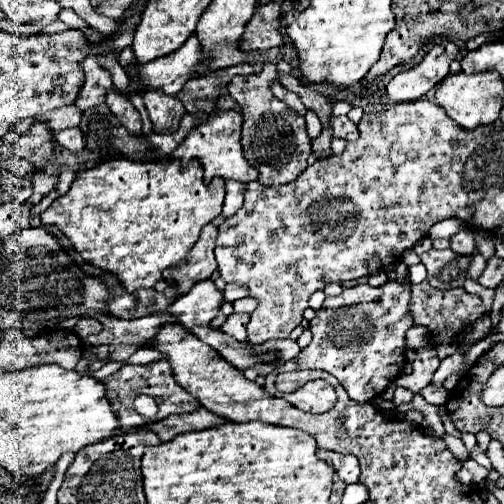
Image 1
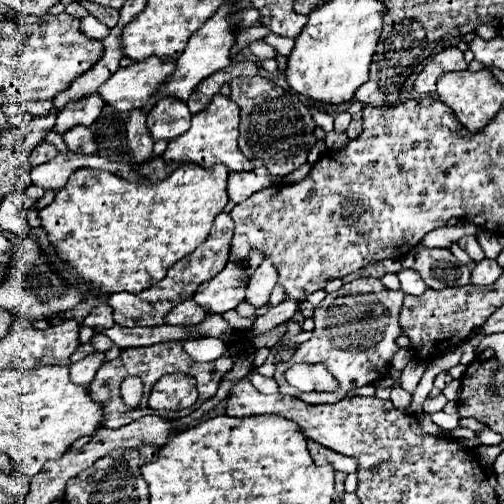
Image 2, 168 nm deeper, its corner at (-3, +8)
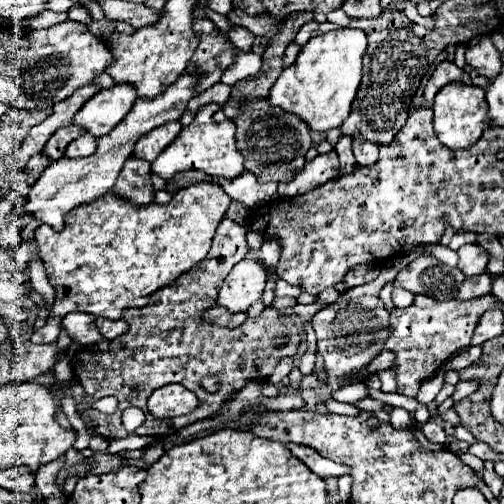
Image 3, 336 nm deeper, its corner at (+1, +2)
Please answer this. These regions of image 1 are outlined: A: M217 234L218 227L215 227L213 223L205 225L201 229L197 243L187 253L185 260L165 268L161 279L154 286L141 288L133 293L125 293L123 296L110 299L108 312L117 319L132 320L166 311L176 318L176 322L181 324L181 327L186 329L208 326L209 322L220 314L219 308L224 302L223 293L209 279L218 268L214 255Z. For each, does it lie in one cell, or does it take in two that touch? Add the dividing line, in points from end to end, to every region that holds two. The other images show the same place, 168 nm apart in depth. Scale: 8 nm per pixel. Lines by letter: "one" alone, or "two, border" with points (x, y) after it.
A: two, border (208, 279), (197, 281), (183, 295), (178, 296), (166, 310)

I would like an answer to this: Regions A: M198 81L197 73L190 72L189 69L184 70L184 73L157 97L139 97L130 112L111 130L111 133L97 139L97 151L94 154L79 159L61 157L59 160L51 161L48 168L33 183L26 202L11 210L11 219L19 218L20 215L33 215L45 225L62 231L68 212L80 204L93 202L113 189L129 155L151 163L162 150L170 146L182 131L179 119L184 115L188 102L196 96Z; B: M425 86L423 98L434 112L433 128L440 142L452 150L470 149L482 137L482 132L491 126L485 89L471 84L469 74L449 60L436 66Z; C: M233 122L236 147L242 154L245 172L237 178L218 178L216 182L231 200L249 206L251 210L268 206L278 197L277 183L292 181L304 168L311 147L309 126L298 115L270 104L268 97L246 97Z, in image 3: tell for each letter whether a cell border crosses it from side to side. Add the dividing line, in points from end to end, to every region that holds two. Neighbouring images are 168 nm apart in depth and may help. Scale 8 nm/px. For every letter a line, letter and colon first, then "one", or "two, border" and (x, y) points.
A: two, border (178, 120), (171, 119), (162, 125), (157, 125), (150, 129), (134, 144), (133, 154)
B: two, border (470, 84), (461, 81), (447, 83), (434, 96), (431, 104)
C: two, border (245, 171), (248, 170), (259, 181), (271, 180), (276, 183)

